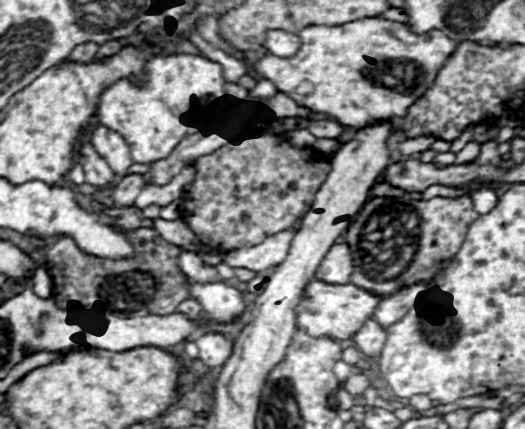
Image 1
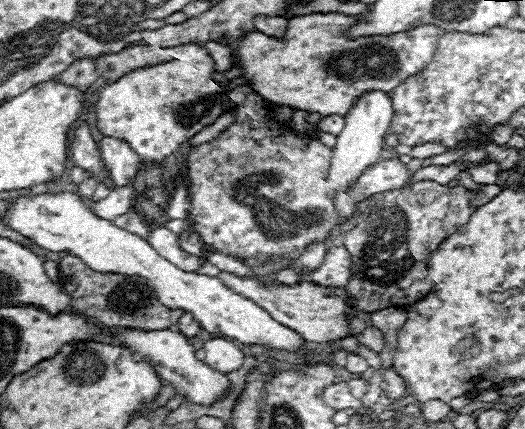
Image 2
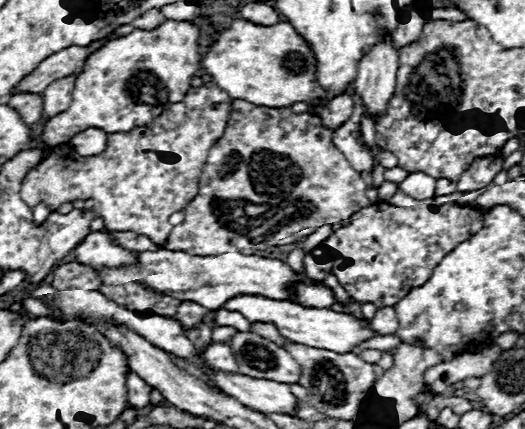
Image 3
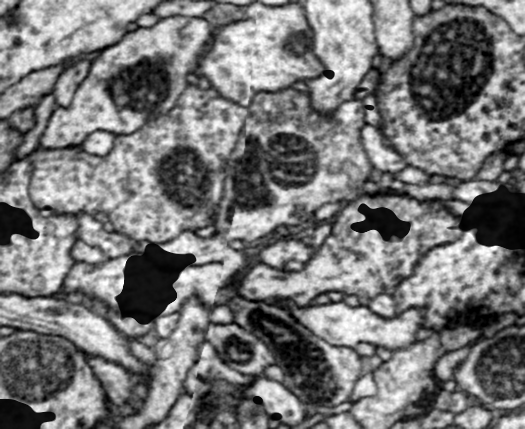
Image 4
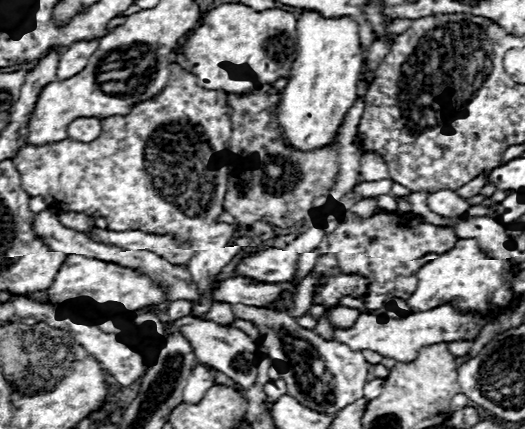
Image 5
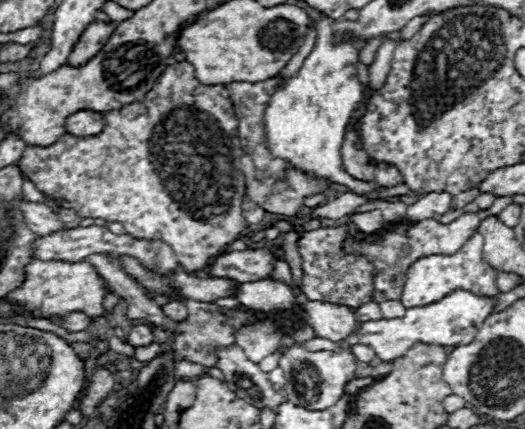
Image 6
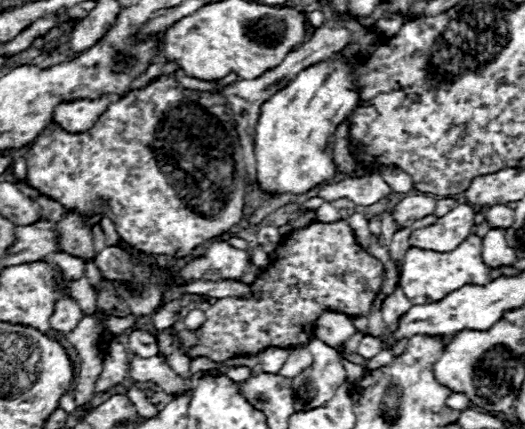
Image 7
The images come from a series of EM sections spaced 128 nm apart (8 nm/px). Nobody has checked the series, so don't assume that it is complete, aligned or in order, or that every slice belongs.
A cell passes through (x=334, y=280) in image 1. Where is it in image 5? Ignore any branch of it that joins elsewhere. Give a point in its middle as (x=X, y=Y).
(x=280, y=264)

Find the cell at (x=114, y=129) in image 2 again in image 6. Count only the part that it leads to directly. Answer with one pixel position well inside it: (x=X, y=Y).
(x=131, y=64)

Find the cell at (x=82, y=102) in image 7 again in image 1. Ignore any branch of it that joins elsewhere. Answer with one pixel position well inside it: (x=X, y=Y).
(x=108, y=142)

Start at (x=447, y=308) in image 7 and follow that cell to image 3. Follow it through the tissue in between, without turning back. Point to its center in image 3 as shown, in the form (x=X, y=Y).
(x=331, y=332)

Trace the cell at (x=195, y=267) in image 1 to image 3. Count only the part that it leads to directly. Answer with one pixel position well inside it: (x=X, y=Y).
(x=134, y=242)

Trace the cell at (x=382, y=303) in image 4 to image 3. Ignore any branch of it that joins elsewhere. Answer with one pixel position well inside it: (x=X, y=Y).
(x=386, y=323)

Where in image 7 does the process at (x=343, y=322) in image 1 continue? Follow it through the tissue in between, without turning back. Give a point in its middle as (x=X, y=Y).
(x=27, y=294)

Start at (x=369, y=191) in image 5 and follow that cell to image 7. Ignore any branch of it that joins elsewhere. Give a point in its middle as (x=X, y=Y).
(x=294, y=140)

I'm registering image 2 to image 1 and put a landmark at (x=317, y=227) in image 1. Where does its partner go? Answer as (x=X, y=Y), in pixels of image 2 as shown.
(x=323, y=232)

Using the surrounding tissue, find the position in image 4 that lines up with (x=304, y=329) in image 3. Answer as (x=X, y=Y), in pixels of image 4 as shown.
(x=294, y=322)

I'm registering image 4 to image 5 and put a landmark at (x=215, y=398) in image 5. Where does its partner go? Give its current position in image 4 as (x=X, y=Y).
(x=208, y=389)

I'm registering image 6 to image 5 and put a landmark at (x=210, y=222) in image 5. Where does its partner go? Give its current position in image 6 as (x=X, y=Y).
(x=219, y=221)

